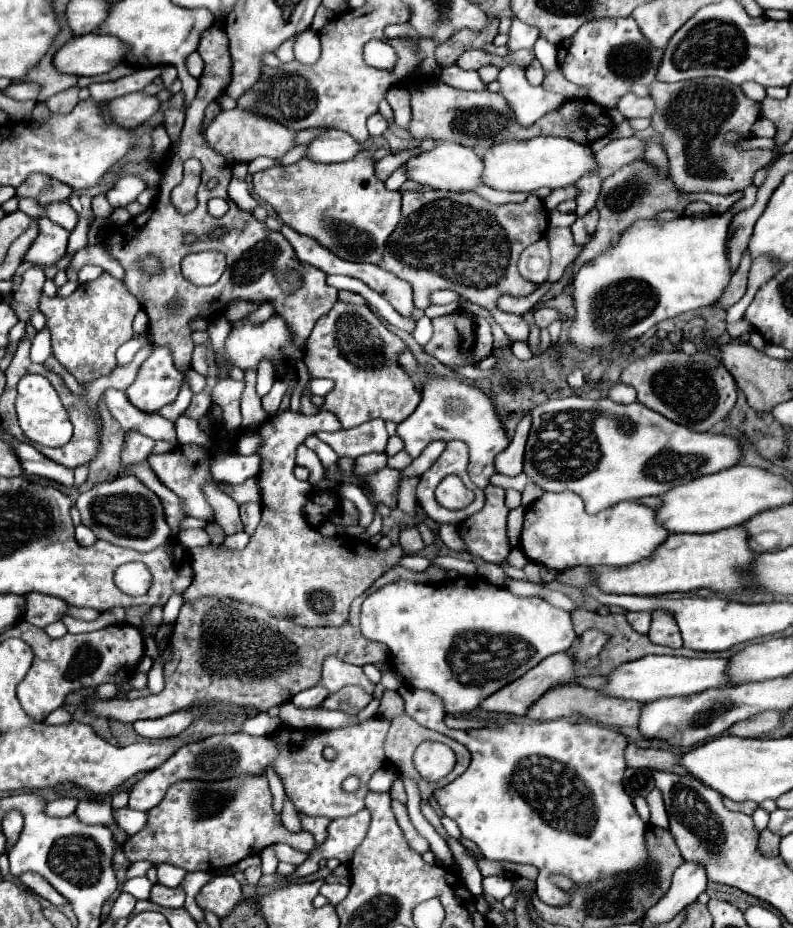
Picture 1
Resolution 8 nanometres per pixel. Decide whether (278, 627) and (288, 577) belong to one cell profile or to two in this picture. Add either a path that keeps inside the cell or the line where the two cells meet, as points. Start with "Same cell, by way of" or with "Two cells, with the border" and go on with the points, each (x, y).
Two cells, with the border (229, 599), (263, 609), (265, 612), (275, 616), (275, 618), (288, 618), (299, 626), (309, 628), (334, 627)

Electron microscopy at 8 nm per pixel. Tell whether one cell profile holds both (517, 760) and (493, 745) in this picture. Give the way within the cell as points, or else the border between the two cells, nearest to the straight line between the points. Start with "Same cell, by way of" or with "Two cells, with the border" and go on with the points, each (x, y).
Same cell, by way of (505, 751)

